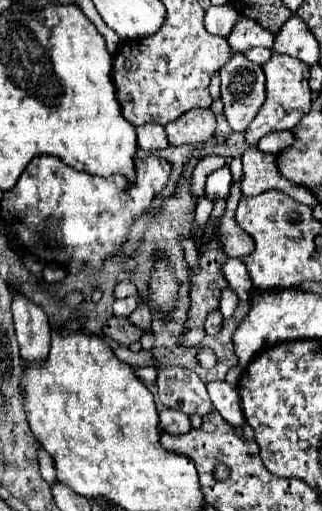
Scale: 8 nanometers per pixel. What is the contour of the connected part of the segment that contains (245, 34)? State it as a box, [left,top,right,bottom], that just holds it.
[228,17,274,51]

